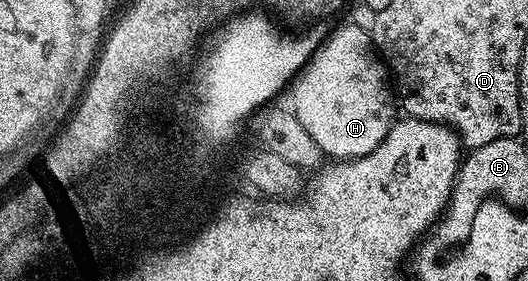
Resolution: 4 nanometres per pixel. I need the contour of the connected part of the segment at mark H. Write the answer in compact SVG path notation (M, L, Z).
M352 23L345 24L330 33L292 81L292 111L304 123L304 131L316 139L323 154L330 159L368 155L380 147L396 120L392 81L374 48L371 34Z

